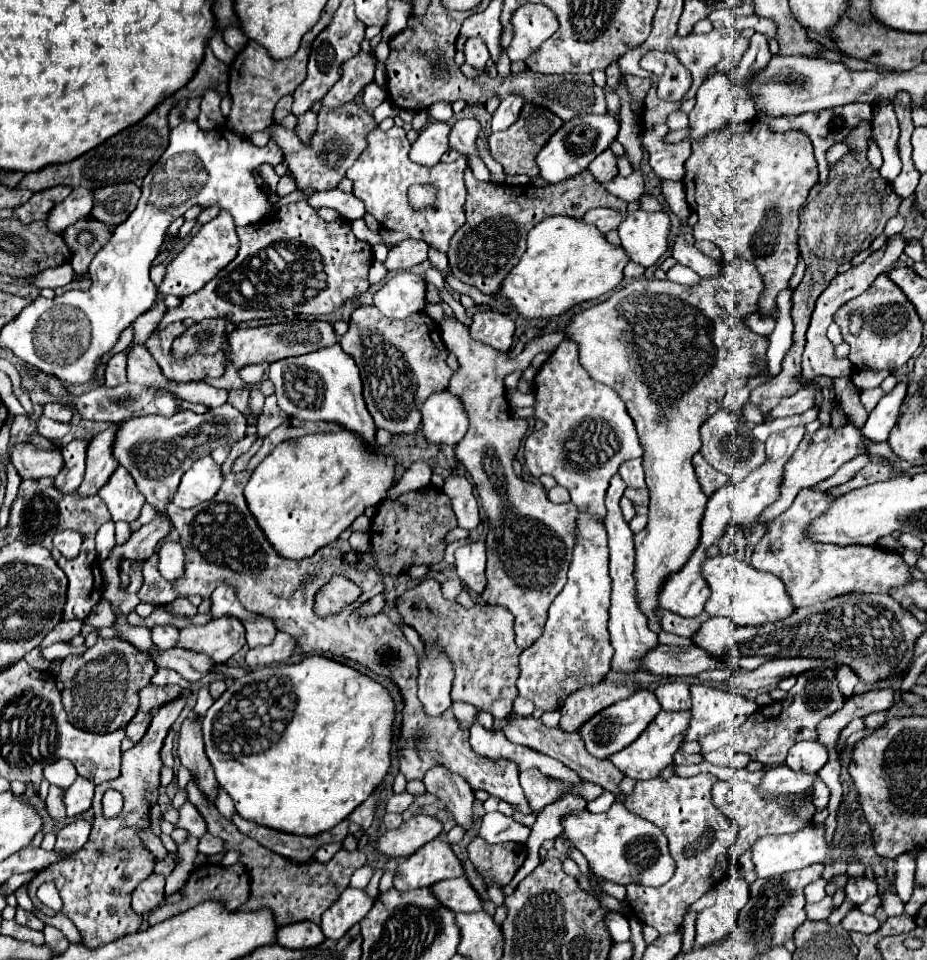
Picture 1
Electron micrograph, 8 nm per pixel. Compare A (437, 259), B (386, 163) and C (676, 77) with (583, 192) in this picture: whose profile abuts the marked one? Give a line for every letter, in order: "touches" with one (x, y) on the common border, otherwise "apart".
A: touches (448, 262)
B: touches (464, 209)
C: apart

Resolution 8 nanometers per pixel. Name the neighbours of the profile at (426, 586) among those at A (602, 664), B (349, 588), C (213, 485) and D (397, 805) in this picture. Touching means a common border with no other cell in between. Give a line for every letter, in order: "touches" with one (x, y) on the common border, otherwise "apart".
A: touches (519, 672)
B: apart
C: apart
D: apart

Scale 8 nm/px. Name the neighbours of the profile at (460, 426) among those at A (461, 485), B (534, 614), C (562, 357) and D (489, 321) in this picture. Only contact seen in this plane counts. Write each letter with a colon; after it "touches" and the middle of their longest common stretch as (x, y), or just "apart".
A: apart
B: touches (465, 412)
C: apart
D: apart

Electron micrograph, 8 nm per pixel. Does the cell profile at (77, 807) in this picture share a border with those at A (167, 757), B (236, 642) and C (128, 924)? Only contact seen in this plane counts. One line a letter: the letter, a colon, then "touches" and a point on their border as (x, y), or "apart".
A: apart
B: apart
C: touches (93, 797)

